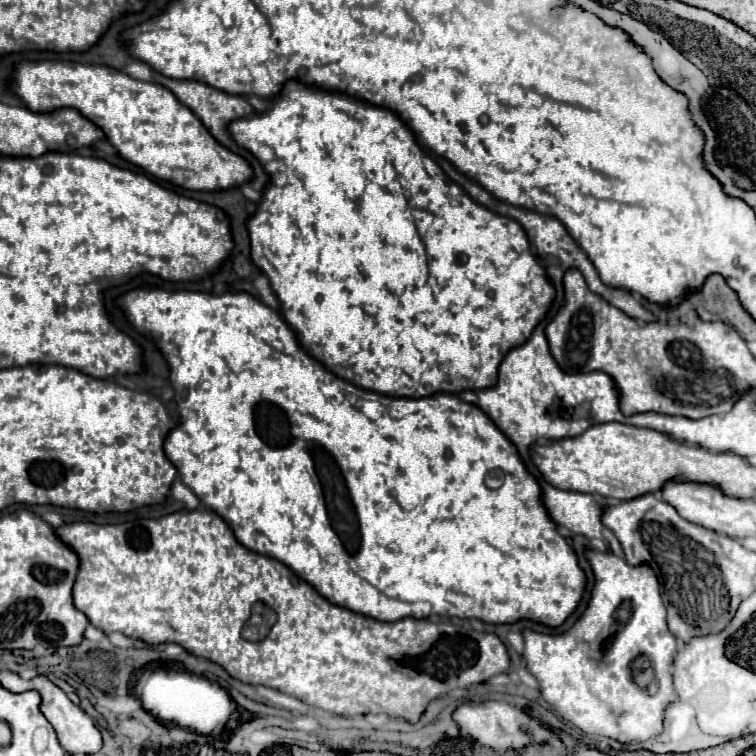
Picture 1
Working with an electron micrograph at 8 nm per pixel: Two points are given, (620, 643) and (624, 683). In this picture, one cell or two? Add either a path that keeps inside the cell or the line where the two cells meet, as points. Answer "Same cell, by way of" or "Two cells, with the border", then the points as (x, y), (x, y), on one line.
Same cell, by way of (617, 664)

